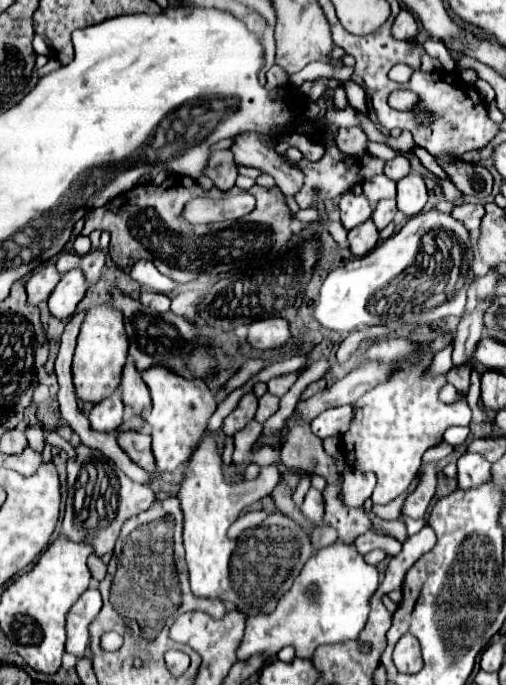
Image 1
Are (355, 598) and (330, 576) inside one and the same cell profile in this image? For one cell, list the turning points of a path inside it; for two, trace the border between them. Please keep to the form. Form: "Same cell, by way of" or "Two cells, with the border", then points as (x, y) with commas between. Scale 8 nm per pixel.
Same cell, by way of (341, 585)

